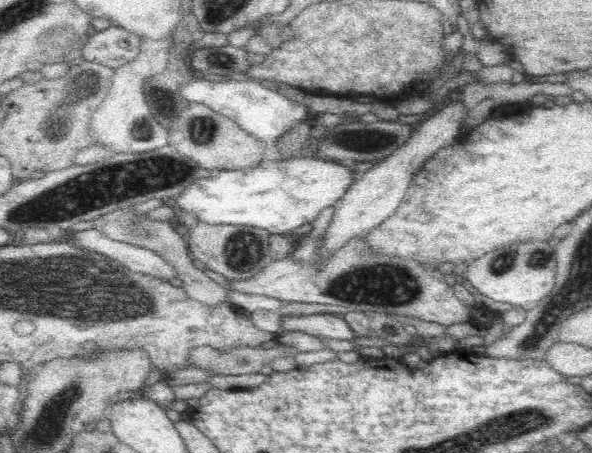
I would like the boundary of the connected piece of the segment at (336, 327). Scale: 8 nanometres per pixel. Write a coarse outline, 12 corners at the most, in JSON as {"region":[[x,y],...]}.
{"region":[[335,314],[281,316],[281,333],[301,331],[351,340],[348,322]]}

